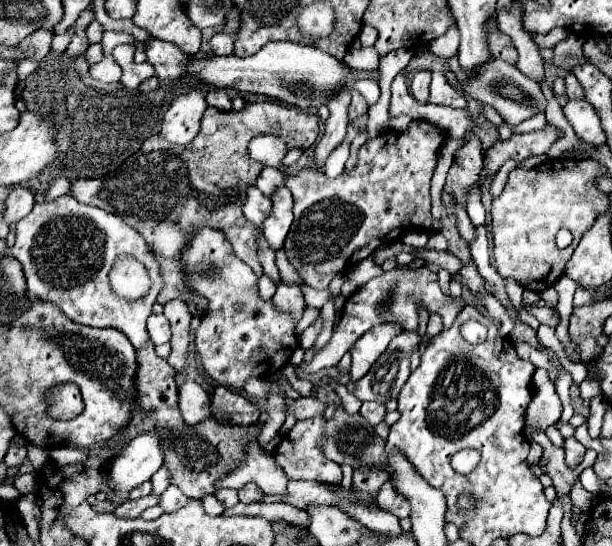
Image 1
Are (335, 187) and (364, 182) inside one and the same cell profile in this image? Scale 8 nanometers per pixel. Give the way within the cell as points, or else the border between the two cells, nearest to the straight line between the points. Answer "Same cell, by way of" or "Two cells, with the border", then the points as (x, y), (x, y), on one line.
Same cell, by way of (349, 185)

